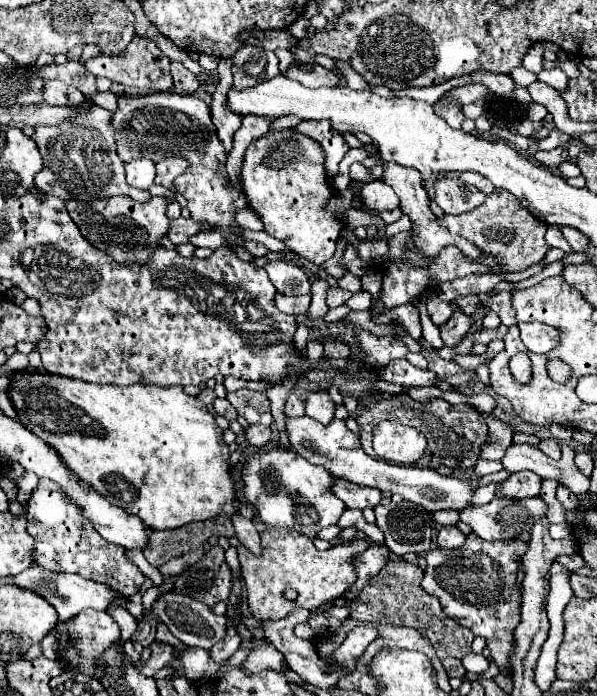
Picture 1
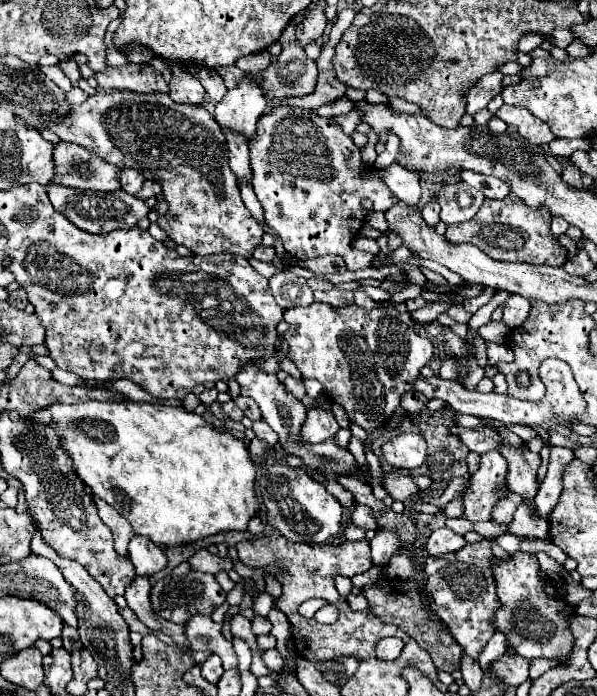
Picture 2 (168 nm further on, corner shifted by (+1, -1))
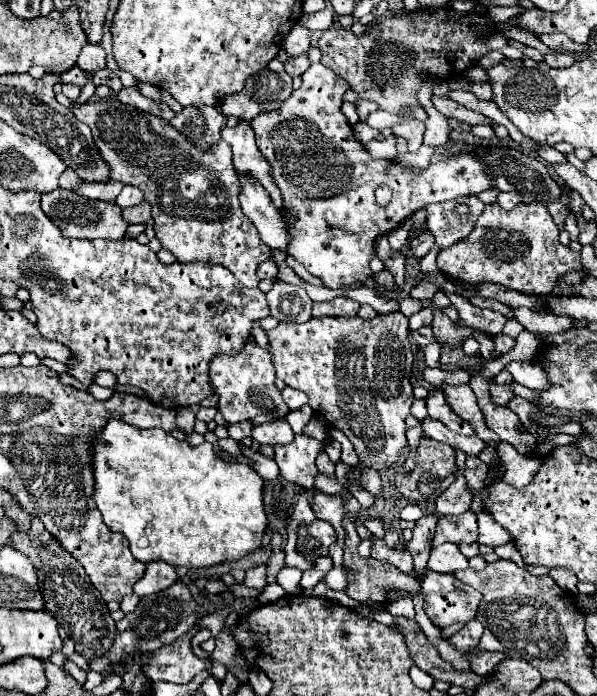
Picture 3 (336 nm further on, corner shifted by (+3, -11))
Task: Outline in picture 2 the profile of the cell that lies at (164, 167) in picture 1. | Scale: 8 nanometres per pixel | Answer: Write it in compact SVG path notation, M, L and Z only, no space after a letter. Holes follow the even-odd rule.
M146 180L142 190L136 194L136 198L140 200L146 200L146 198L152 198L152 196L160 196L162 194L162 188L158 182L152 182L152 180Z

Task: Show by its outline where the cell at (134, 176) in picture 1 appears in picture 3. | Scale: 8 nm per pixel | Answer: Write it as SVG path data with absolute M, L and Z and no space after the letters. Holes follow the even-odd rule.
M124 186L122 192L120 192L118 198L116 198L116 204L118 204L120 208L128 208L128 206L140 204L142 200L144 200L144 196L142 196L140 188L136 188L136 186Z

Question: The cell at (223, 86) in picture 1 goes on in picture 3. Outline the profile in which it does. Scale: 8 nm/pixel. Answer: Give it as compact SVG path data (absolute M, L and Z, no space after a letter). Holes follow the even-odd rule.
M238 174L240 178L240 206L242 212L252 220L256 230L260 232L260 238L264 244L270 248L286 248L288 234L286 234L286 224L280 218L280 212L272 204L270 194L266 192L264 186L260 186L258 180L252 180L252 176Z

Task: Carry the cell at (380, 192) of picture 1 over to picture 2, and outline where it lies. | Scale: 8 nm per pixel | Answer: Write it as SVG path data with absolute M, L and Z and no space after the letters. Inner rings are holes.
M278 106L258 118L258 134L248 142L250 146L250 164L254 170L254 192L264 208L266 224L280 236L284 250L294 258L318 258L322 256L322 236L328 236L324 242L326 254L338 254L344 258L347 269L357 271L366 268L374 255L356 250L352 240L358 236L364 226L364 208L362 200L372 200L372 210L386 212L390 210L398 198L390 192L390 188L380 180L378 174L370 174L370 166L362 160L360 150L352 142L348 134L340 128L340 124L330 116L322 118L312 110L300 110L292 106Z

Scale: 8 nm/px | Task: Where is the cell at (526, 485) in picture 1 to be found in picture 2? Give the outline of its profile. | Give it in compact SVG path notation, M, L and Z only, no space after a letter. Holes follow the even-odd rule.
M490 450L480 454L480 468L472 474L472 486L464 496L464 520L482 522L490 520L490 512L498 502L498 488L506 484L506 460L500 452Z

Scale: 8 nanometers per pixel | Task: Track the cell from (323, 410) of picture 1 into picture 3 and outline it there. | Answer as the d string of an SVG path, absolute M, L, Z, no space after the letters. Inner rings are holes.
M304 432L296 434L290 444L276 444L274 460L280 468L280 476L288 482L314 490L314 480L318 474L316 456L324 450L324 446L326 442L320 442Z

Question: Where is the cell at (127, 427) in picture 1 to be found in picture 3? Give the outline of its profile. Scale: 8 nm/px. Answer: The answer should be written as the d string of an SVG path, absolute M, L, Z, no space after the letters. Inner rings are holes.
M108 420L92 440L92 472L94 494L104 524L112 532L128 538L132 554L140 562L162 560L172 566L204 568L224 560L236 560L256 550L266 530L266 514L262 506L264 480L244 462L224 462L210 444L192 446L176 440L162 428L142 430L120 420Z

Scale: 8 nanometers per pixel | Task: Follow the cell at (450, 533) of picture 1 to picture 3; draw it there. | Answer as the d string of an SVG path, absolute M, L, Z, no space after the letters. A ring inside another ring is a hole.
M440 544L434 546L428 558L428 568L436 572L456 572L456 570L466 570L468 560L466 556L458 550L456 544Z

